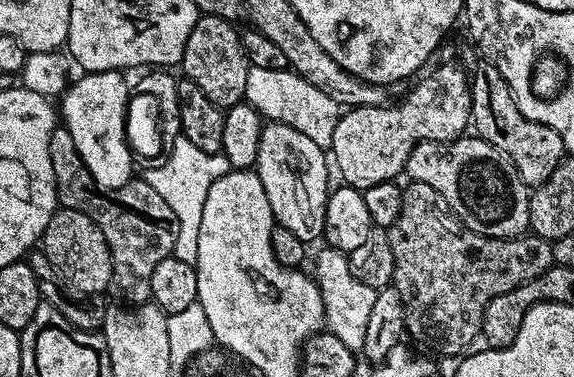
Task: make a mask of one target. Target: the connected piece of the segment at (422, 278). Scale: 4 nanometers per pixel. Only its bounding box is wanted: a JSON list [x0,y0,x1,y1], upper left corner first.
[387,180,555,357]

